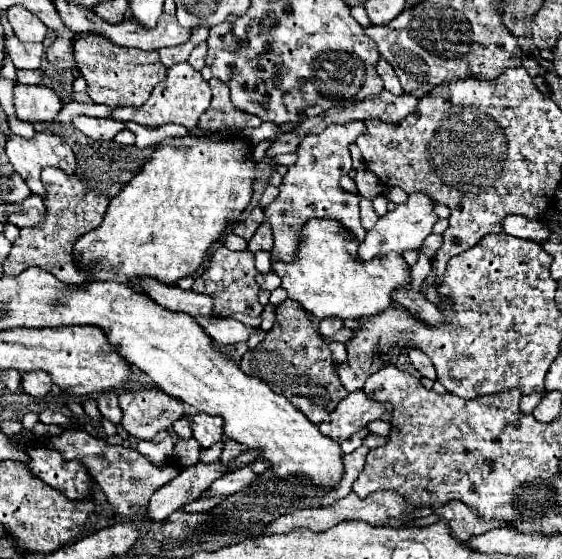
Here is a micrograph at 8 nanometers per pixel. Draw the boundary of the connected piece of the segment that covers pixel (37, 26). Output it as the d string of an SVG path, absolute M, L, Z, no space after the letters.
M21 5L11 7L7 11L7 19L9 19L15 35L23 43L43 43L43 39L47 35L47 27L39 17L29 13L25 7L21 7Z

